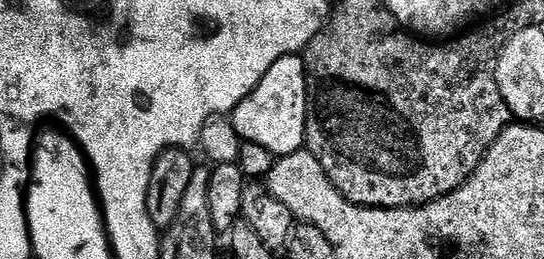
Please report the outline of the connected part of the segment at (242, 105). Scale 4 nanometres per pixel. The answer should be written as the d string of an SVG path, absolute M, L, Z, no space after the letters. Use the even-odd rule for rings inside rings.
M300 55L284 56L263 74L259 86L239 102L231 114L235 130L244 142L263 146L273 157L295 154L305 148L305 123L307 122L307 82L305 61Z

